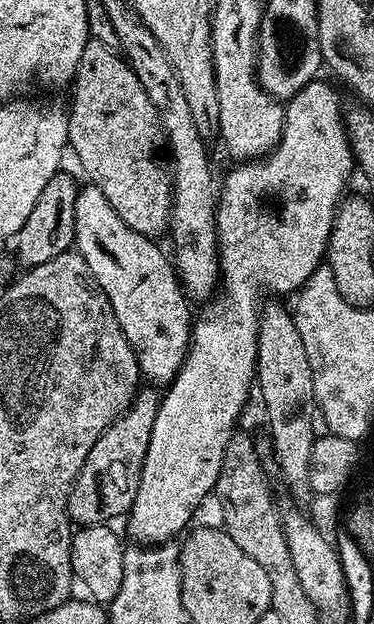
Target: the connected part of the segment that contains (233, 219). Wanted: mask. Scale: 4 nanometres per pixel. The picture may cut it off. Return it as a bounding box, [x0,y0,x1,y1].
[125,81,357,546]

